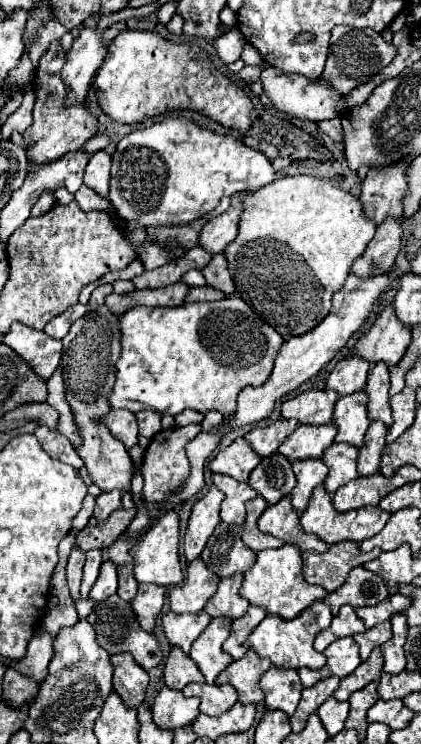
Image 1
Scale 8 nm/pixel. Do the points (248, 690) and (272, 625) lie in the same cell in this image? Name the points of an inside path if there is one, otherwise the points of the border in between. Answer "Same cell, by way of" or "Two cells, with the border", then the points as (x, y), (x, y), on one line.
Two cells, with the border (250, 649), (255, 650), (255, 652), (257, 652), (257, 654), (261, 656), (261, 658), (268, 658), (269, 660), (271, 660), (272, 665)

